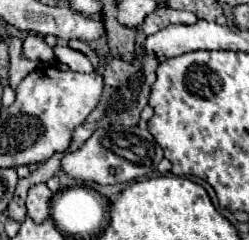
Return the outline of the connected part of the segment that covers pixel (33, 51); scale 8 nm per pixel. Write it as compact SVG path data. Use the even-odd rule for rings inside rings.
M36 33L26 35L26 39L22 43L22 57L32 59L32 61L38 59L38 61L44 61L44 63L52 63L56 59L52 47L48 47L44 37L36 35Z

